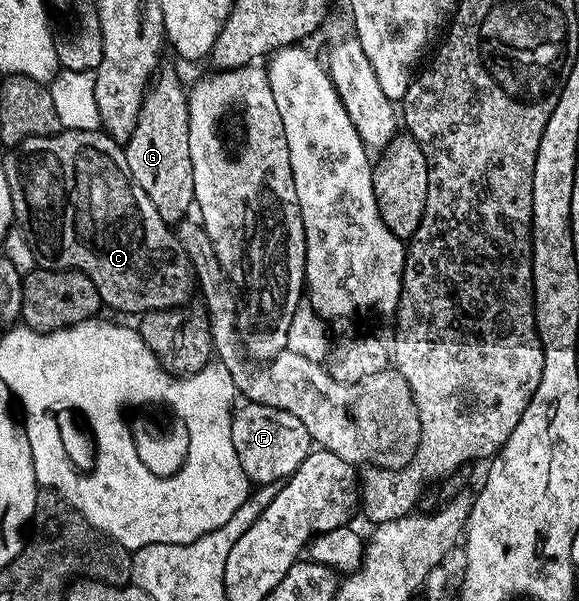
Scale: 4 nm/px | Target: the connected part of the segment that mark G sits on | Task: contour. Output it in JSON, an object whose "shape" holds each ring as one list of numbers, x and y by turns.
{"shape":[[167,65,157,70,150,88,144,96,144,104,140,106,138,121,134,125,132,135,123,144,126,153,126,165,130,165,130,173,134,181,154,201,154,209,164,222,176,225,185,218,189,210,193,210,196,198,194,197,194,161,190,161,190,121,188,120,188,91,180,84,176,71]]}

